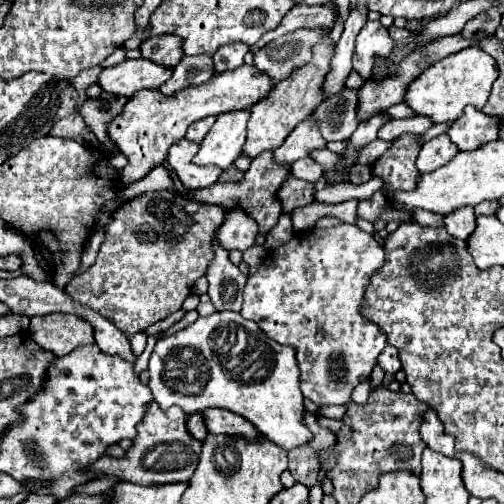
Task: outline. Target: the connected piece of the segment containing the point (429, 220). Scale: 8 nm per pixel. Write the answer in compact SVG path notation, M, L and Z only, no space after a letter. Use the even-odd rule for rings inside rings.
M414 210L412 212L412 216L414 216L414 220L416 222L420 222L422 226L444 226L444 216L440 216L440 214L432 214L430 210Z

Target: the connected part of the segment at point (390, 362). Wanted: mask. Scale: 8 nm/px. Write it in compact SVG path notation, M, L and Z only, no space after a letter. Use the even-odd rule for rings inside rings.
M386 344L386 348L382 350L382 354L378 356L378 364L382 366L384 372L388 374L396 374L400 370L400 360L398 360L398 350L392 344Z

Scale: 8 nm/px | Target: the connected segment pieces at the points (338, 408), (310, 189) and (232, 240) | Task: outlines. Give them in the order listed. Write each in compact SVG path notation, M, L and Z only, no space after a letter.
M329 405L321 407L316 416L325 416L331 419L340 419L346 412L345 405Z
M288 174L288 178L282 182L282 186L278 188L276 196L282 204L282 212L284 214L292 214L296 208L300 206L308 206L314 202L314 184L300 180L292 174Z
M236 210L220 226L218 240L226 250L236 248L236 250L244 252L246 248L250 248L254 244L256 234L258 234L256 220L250 214L246 214L244 210Z

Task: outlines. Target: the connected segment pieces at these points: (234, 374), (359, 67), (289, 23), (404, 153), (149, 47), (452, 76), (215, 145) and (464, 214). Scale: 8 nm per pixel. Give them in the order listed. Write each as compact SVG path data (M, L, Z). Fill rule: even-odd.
M216 312L216 318L206 316L206 318L198 318L194 324L188 324L186 328L178 330L176 334L158 340L152 356L150 356L150 390L154 394L154 400L160 404L160 408L170 408L170 406L180 406L186 414L194 414L194 412L204 412L206 408L224 408L230 410L234 414L244 416L246 420L250 420L266 438L270 438L274 444L278 444L284 450L292 450L300 444L308 444L308 440L312 438L310 430L304 426L302 416L304 416L304 404L302 404L302 394L300 394L300 386L298 386L298 362L296 362L296 354L290 346L282 346L278 342L272 342L268 336L248 336L248 346L238 346L236 340L236 332L242 326L242 330L250 332L248 328L252 328L250 320L244 320L240 314L236 312ZM174 348L192 348L196 350L202 358L204 358L204 366L206 372L194 372L194 368L188 368L186 364L182 364L182 360L178 360L172 350Z
M368 20L356 36L356 58L354 58L354 70L362 76L364 82L370 78L374 58L376 56L386 58L390 50L392 40L388 36L388 30L380 24L380 20Z
M298 4L294 6L288 14L282 19L276 29L266 33L264 38L260 38L260 42L256 42L256 46L252 46L252 52L256 52L260 46L272 42L276 38L294 32L298 28L332 28L336 20L336 10L330 4L322 4L322 6L306 6L306 4Z
M416 134L398 136L390 148L370 166L372 176L380 176L384 180L382 192L386 196L398 190L414 190L420 178L416 168L416 158L422 148L422 140Z
M164 34L164 36L156 36L156 38L148 38L142 42L140 46L142 56L152 60L152 62L160 62L164 66L176 66L182 56L182 38L180 36L172 36L172 34Z
M472 44L456 54L450 54L446 58L430 64L412 82L404 100L420 116L432 118L434 124L456 120L456 118L460 118L466 104L472 104L480 110L488 102L490 88L492 88L494 80L498 78L498 74L500 74L500 70L498 70L496 60L490 54L486 54L478 44Z
M248 110L220 114L192 162L198 166L218 166L222 170L230 168L242 154L242 146L246 142L246 122Z
M466 206L464 210L454 210L452 214L448 214L446 216L446 230L454 238L468 240L472 236L472 232L476 230L476 214L474 214L474 208Z

